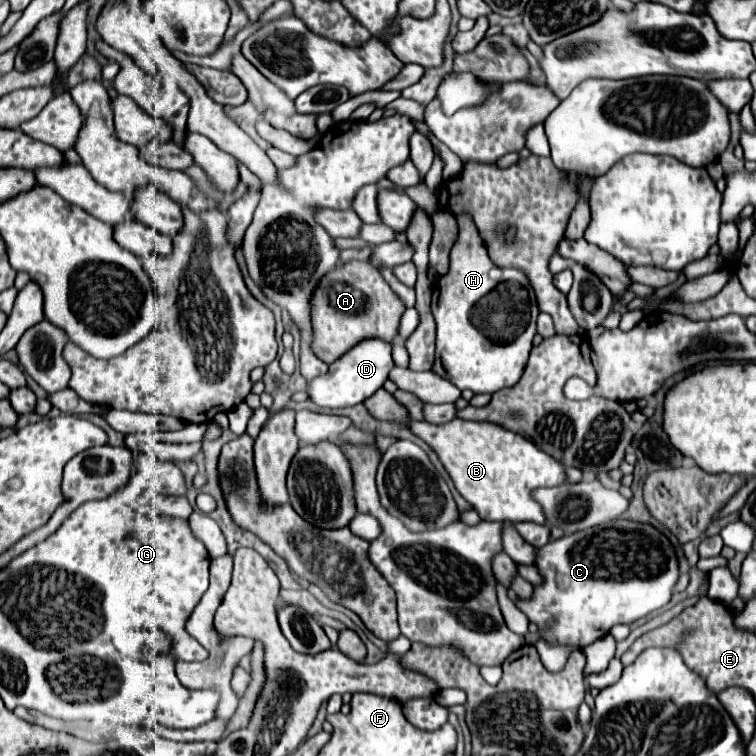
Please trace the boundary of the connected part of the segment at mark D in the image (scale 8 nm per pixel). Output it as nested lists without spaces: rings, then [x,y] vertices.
[[[380,340],[360,342],[360,346],[354,346],[348,354],[344,354],[344,358],[338,358],[338,362],[332,362],[328,374],[318,376],[306,384],[308,398],[320,408],[346,408],[346,406],[356,406],[364,402],[388,380],[388,372],[394,366],[390,350],[392,350],[392,344],[386,344]]]

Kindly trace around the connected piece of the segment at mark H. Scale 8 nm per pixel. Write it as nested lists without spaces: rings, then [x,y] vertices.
[[[468,218],[456,220],[460,222],[460,238],[450,252],[450,270],[446,276],[438,278],[432,288],[430,308],[436,322],[436,362],[432,372],[450,380],[460,390],[468,388],[474,394],[494,394],[520,380],[528,362],[540,310],[536,304],[512,306],[512,326],[494,326],[496,310],[492,308],[504,306],[504,288],[520,292],[508,294],[508,302],[524,302],[524,276],[514,270],[508,274],[514,276],[514,280],[506,280],[504,286],[504,270],[490,262],[474,222],[468,222]]]

